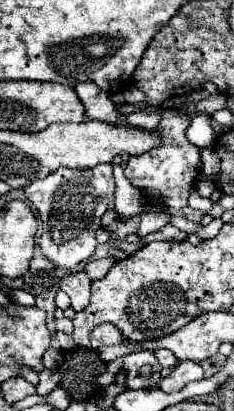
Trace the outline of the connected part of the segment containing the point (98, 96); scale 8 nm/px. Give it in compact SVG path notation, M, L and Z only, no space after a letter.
M77 84L75 92L85 106L87 120L95 118L95 120L111 122L111 124L123 124L117 108L111 102L111 96L107 92L103 92L101 88L95 88L95 84Z

